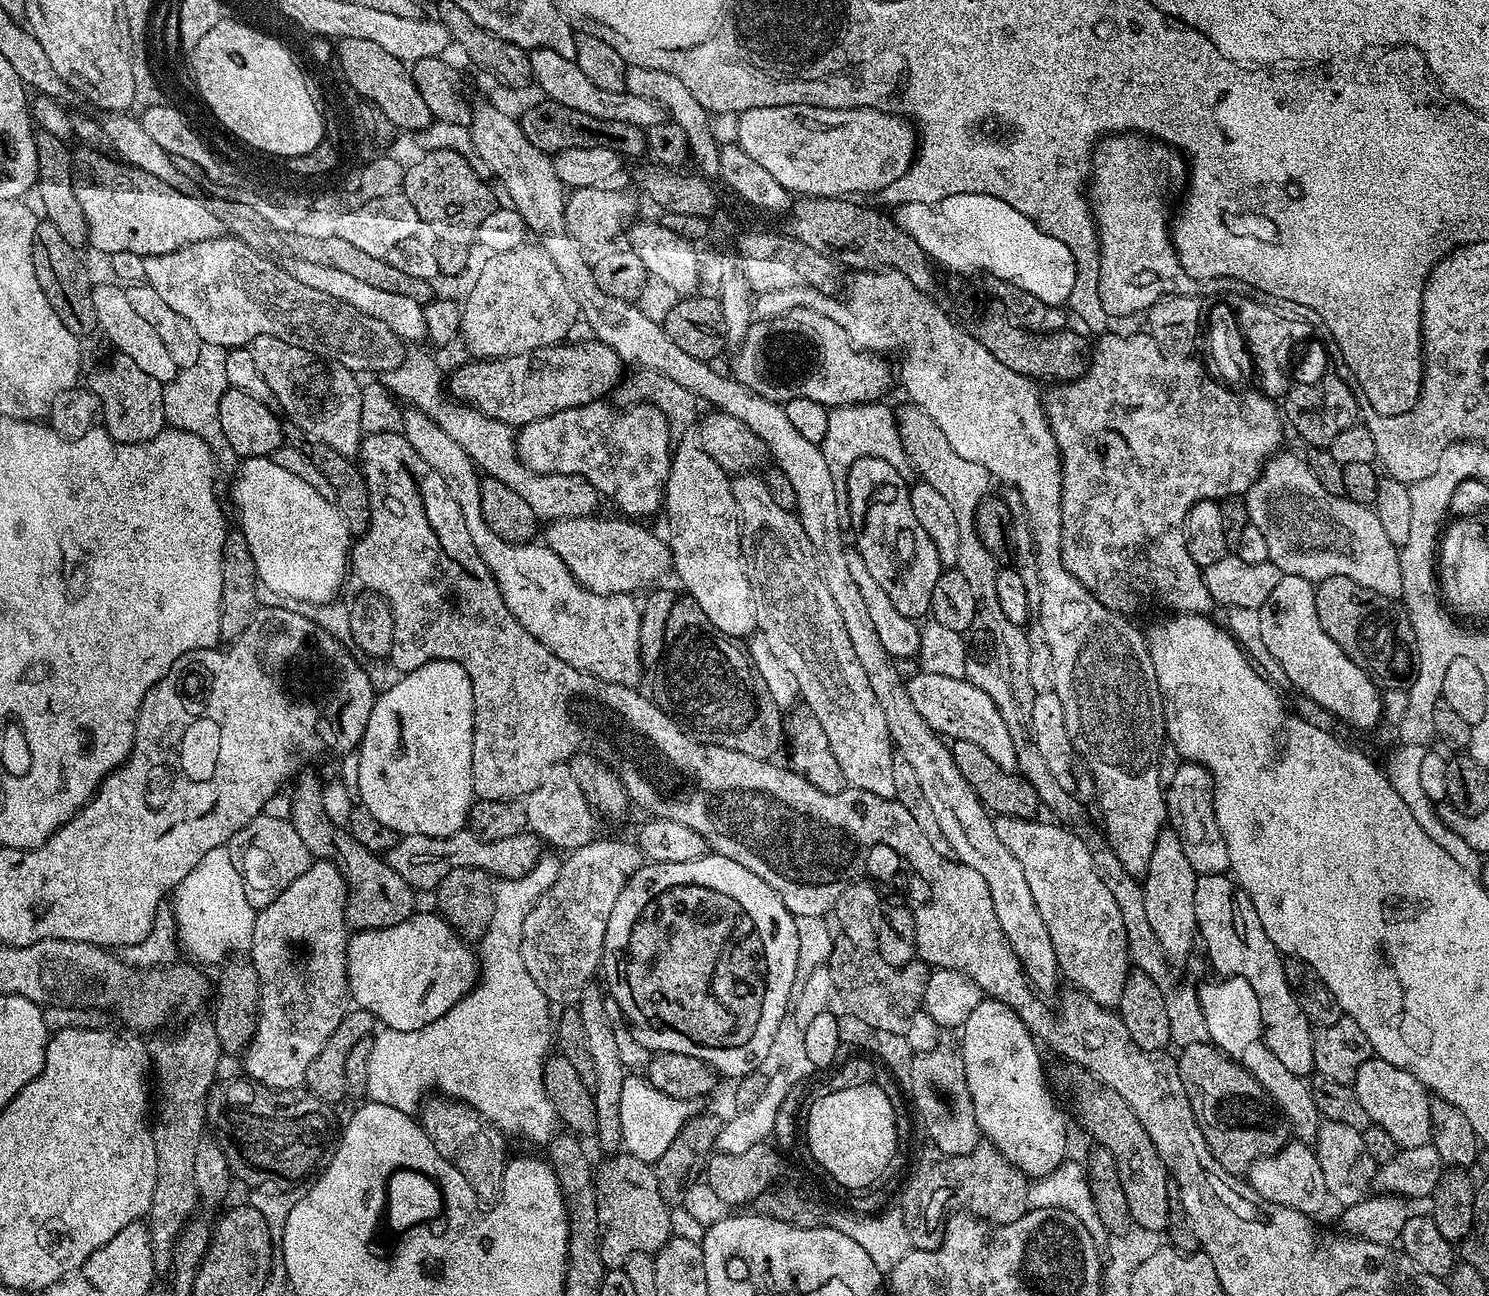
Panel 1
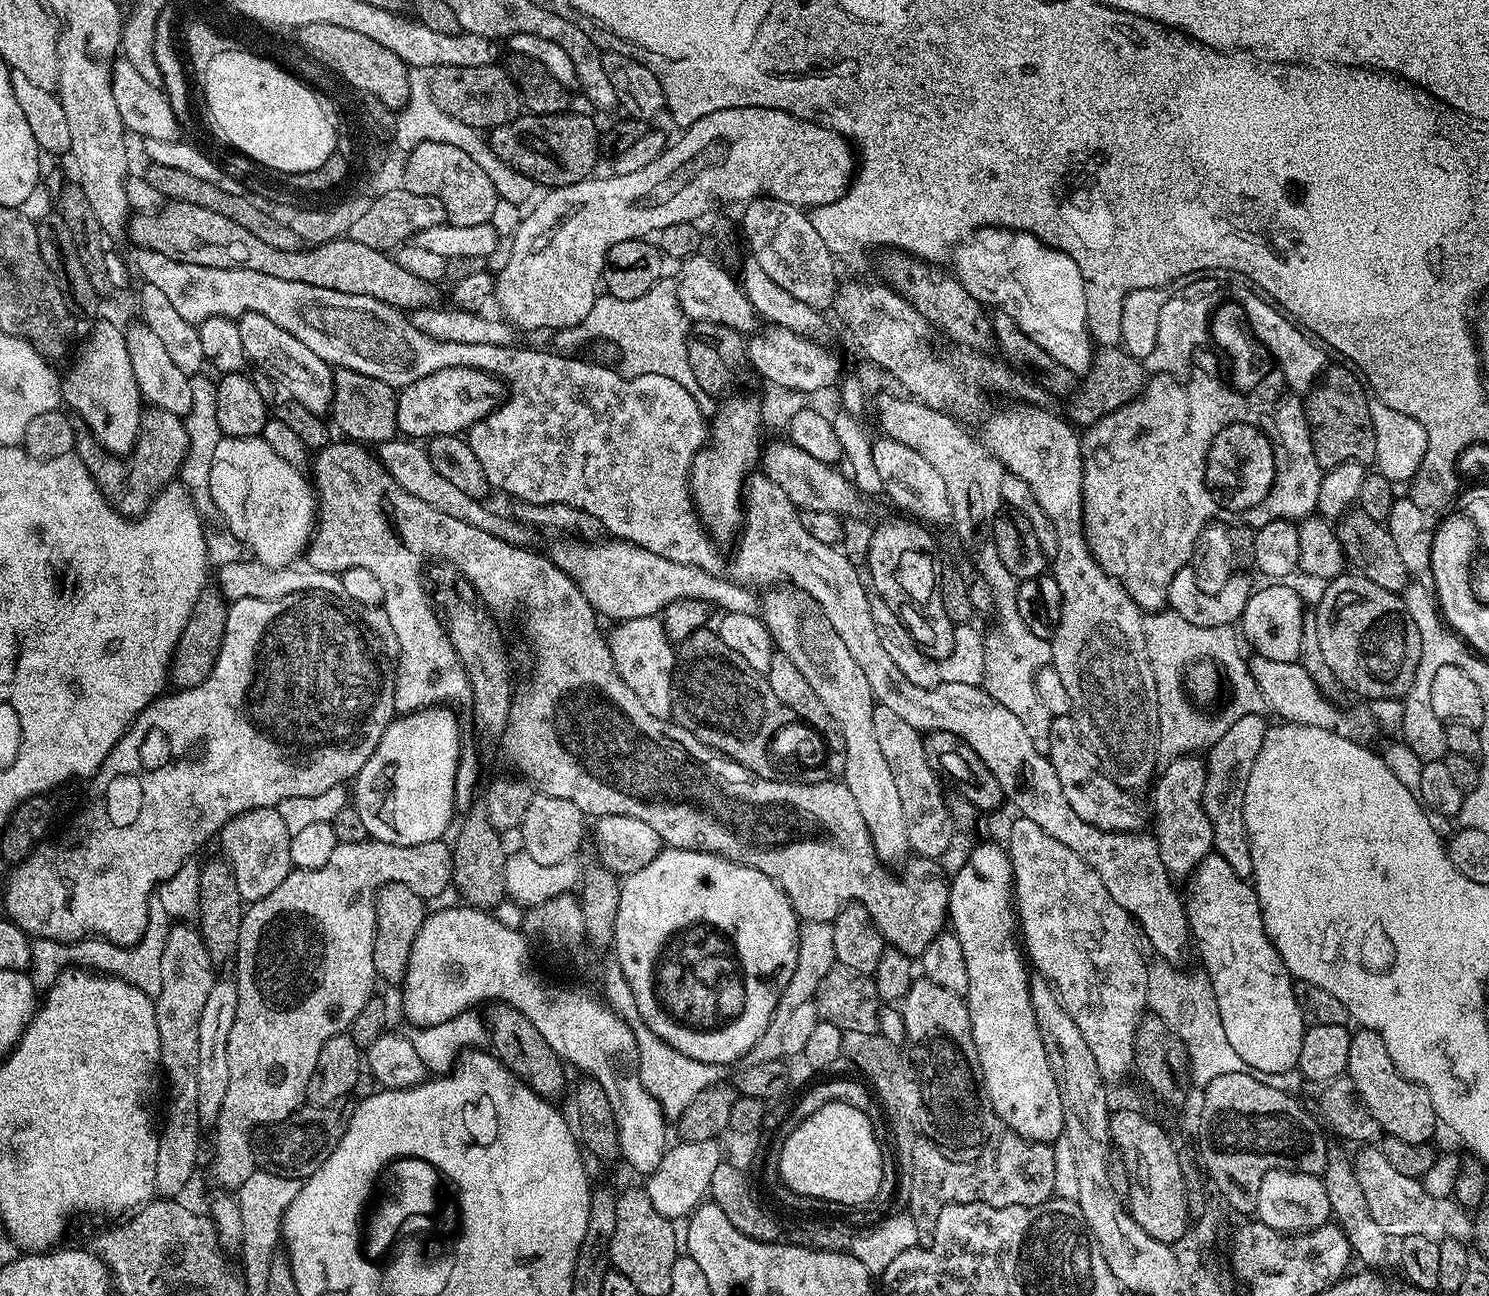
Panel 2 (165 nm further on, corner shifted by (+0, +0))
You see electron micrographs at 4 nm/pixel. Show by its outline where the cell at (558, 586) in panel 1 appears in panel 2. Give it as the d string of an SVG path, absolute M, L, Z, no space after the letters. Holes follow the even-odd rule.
M659 615L630 618L629 621L619 621L613 628L616 629L612 633L609 631L606 639L622 682L626 682L626 686L638 694L638 702L642 702L650 714L667 721L672 714L672 676L676 672L678 652L673 641L668 639L663 619Z

